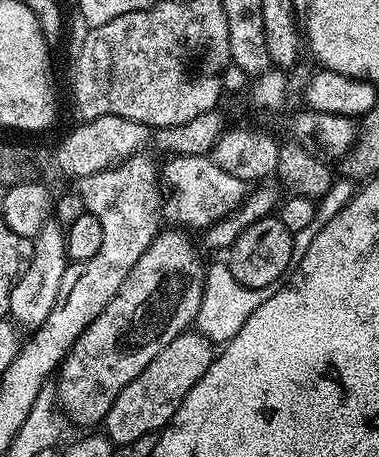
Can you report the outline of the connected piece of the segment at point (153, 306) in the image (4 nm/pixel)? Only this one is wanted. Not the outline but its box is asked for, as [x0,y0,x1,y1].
[55,227,207,426]

